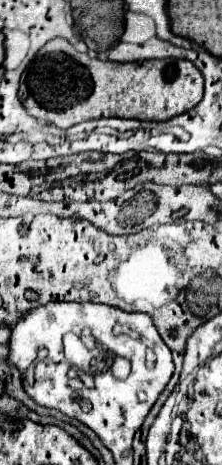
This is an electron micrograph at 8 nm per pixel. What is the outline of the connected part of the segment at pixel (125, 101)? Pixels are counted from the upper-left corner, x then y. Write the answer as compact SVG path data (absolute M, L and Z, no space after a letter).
M52 39L34 57L20 81L20 99L28 113L44 123L68 129L100 117L166 121L194 109L202 101L204 77L186 59L148 59L114 63L78 53L70 41Z

